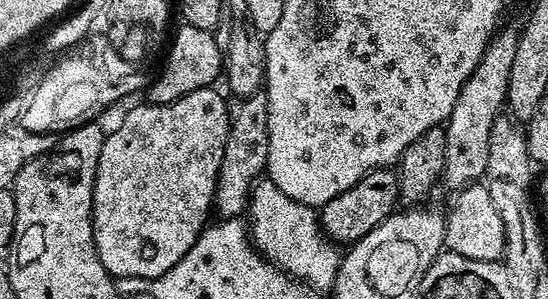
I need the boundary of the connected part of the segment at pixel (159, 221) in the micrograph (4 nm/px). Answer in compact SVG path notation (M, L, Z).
M204 87L174 103L133 107L121 124L106 134L93 182L92 220L95 249L110 275L150 280L167 273L195 245L210 222L231 118L230 104L225 104L226 96L222 95L213 87Z

